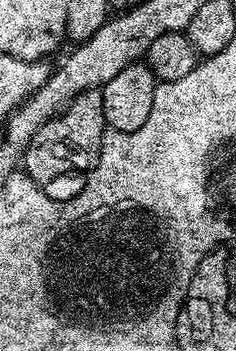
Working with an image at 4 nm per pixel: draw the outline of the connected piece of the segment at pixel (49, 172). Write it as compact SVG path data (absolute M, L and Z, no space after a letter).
M87 88L69 102L57 116L45 122L30 138L22 157L22 170L41 186L67 172L87 173L98 162L102 150L102 138L106 131L100 88Z

